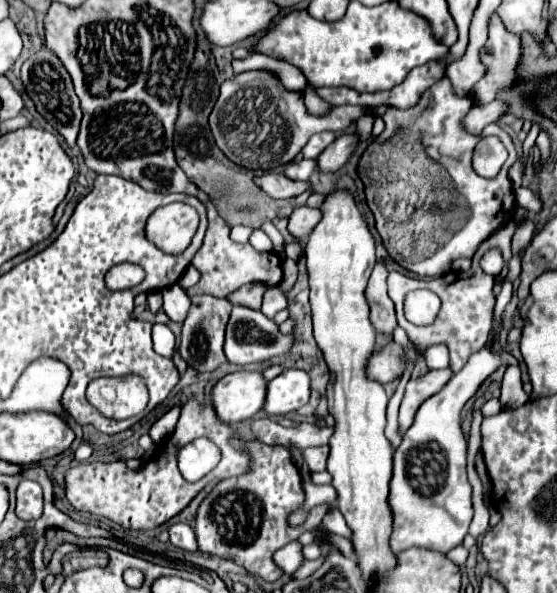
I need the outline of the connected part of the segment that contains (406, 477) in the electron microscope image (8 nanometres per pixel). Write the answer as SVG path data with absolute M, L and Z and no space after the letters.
M503 320L497 328L493 328L495 336L489 336L485 346L469 356L465 368L461 368L441 392L429 396L417 408L411 428L403 434L403 440L393 454L393 478L389 484L393 532L389 538L389 546L395 554L411 546L447 554L467 536L473 518L473 502L471 484L465 470L467 440L461 432L461 408L499 366L515 364L513 356L505 352L499 342L501 328Z

